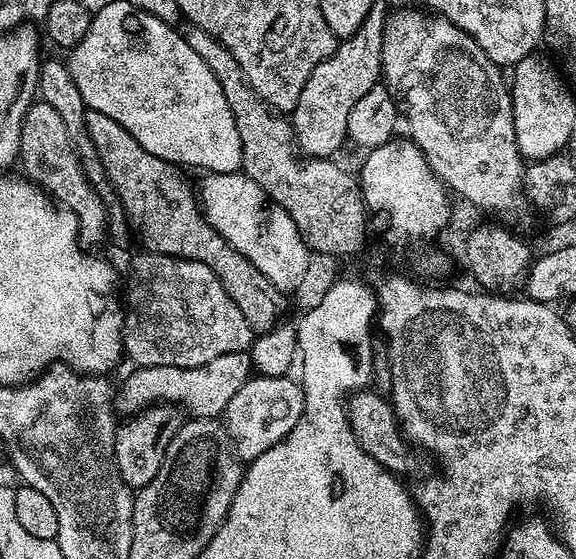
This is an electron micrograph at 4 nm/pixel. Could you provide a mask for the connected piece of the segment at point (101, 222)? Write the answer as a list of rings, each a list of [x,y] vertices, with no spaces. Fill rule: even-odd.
[[[42,99],[31,102],[21,123],[21,147],[18,164],[28,181],[35,182],[52,201],[67,209],[79,220],[79,228],[84,234],[95,237],[99,228],[105,225],[105,206],[99,192],[89,183],[83,173],[79,156],[71,146],[69,131],[65,131],[65,119],[57,115],[57,110],[49,107]]]

